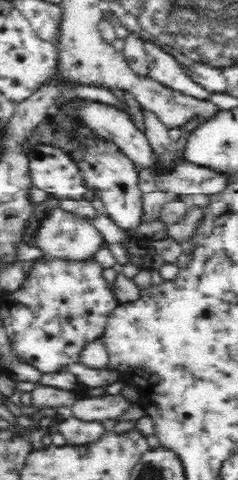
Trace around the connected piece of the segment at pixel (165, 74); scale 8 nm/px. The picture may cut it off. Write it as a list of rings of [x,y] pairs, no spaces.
[[[139,38],[149,60],[149,77],[163,85],[189,94],[201,100],[208,100],[210,93],[197,85],[186,73],[174,55],[167,52],[159,42]]]

